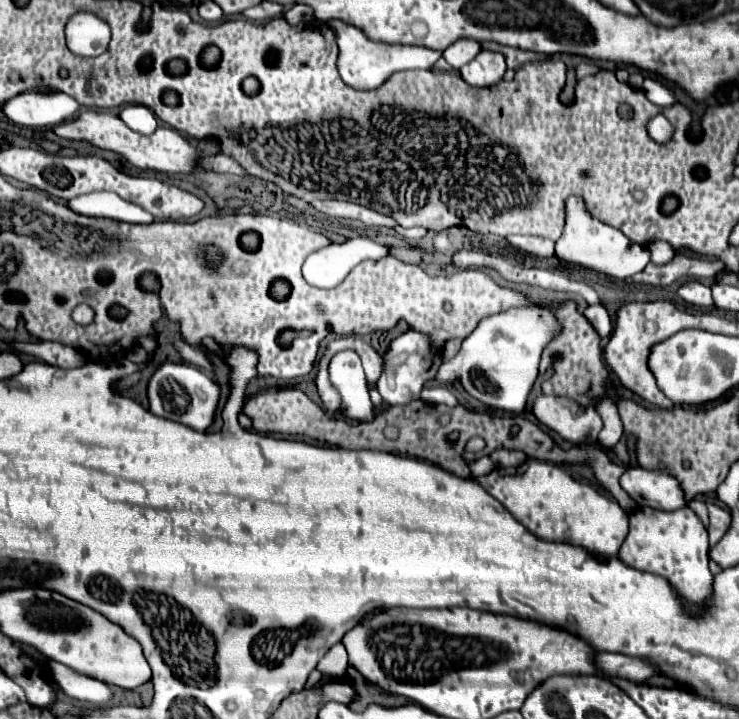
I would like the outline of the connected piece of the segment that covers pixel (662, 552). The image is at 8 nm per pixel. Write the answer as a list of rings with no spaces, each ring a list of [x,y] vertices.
[[[643,506],[629,514],[629,534],[619,550],[619,558],[637,570],[667,578],[677,588],[681,598],[691,608],[697,608],[711,594],[713,574],[709,572],[707,566],[709,564],[707,552],[709,552],[707,528],[689,506],[671,512]]]

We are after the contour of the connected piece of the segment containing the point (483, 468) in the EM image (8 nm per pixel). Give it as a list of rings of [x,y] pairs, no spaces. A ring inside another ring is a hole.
[[[484,456],[479,460],[470,463],[469,467],[473,477],[488,474],[489,472],[491,472],[491,470],[493,470],[493,468],[495,468],[489,456]]]

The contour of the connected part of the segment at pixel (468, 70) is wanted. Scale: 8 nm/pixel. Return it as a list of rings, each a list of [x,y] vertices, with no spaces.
[[[481,50],[460,69],[460,75],[471,86],[493,86],[503,78],[505,70],[505,56],[501,52]]]

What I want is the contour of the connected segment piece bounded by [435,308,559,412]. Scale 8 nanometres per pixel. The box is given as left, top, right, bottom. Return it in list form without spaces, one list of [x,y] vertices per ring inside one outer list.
[[[511,308],[507,312],[483,318],[451,360],[443,360],[435,380],[439,384],[461,382],[467,394],[479,402],[509,412],[523,412],[529,392],[537,380],[539,356],[545,344],[559,332],[559,324],[549,310],[543,308]]]

